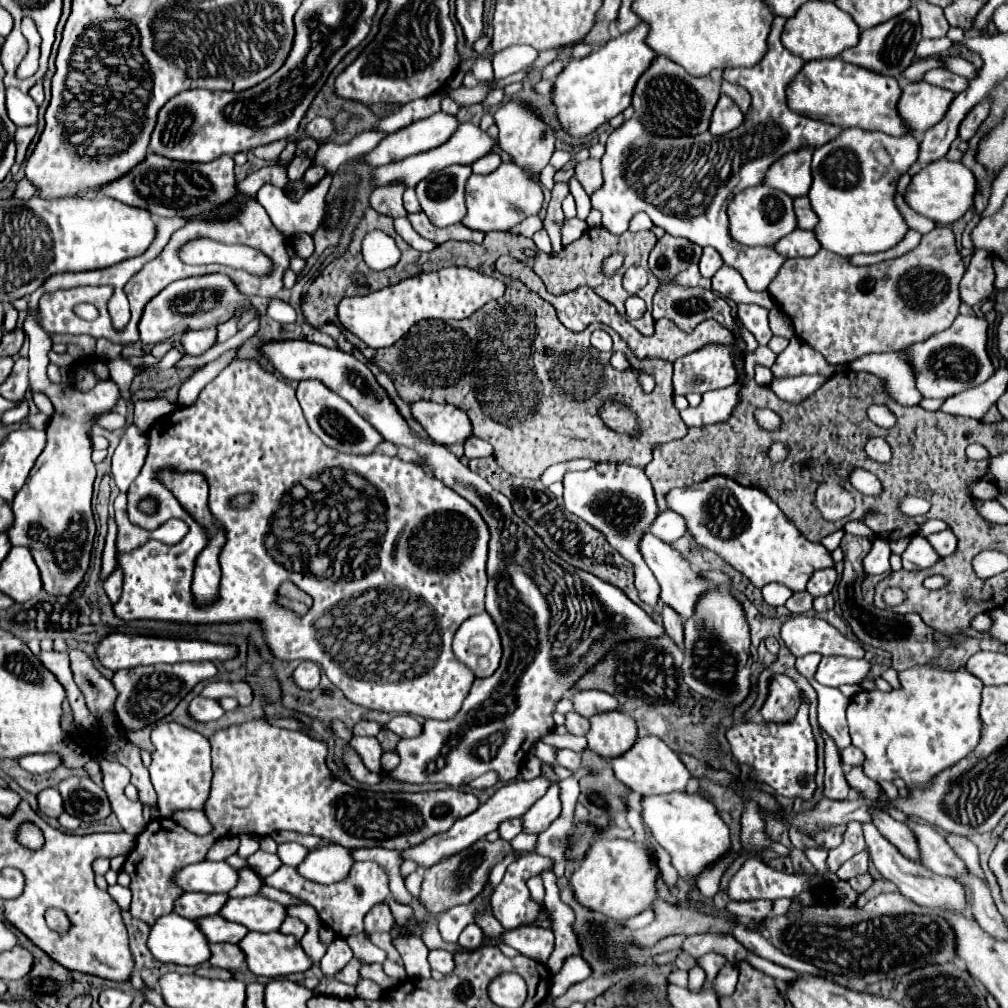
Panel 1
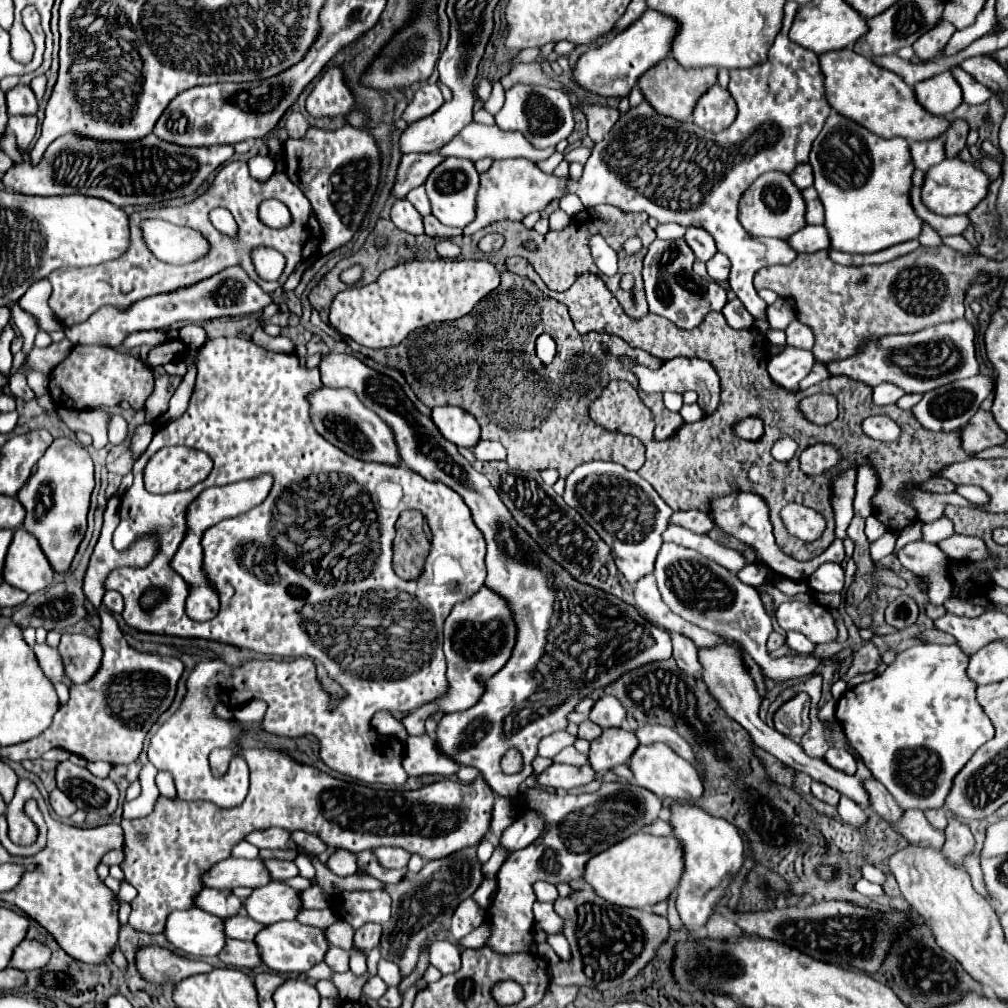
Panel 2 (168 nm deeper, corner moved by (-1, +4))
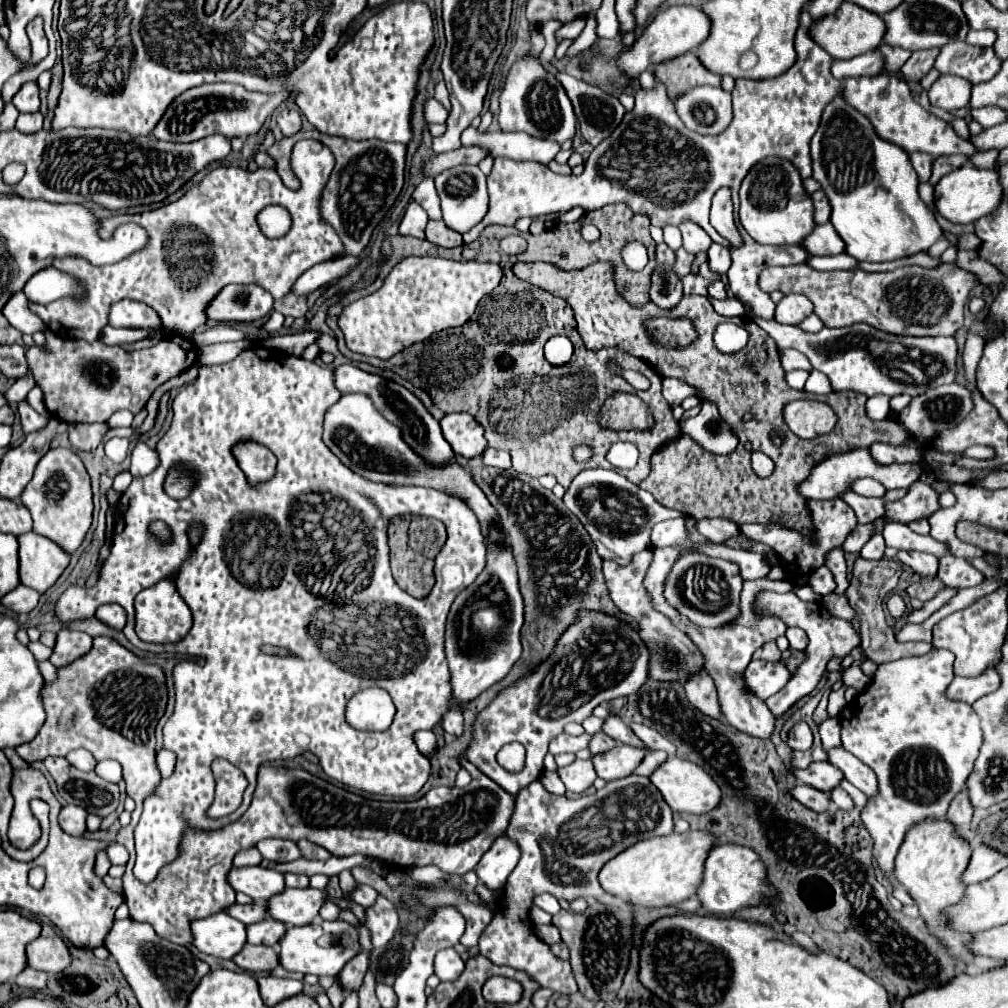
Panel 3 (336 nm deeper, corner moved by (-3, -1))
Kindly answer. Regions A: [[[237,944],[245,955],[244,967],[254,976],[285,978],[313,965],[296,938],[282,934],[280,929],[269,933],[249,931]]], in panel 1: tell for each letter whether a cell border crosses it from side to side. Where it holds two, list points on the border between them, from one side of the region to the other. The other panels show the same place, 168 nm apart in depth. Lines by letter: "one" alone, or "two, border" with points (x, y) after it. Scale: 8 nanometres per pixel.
A: one

